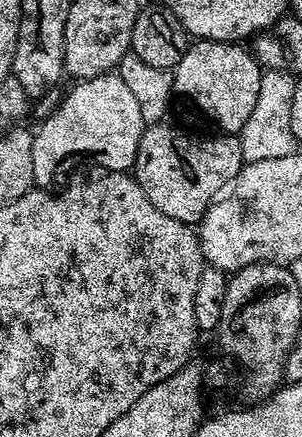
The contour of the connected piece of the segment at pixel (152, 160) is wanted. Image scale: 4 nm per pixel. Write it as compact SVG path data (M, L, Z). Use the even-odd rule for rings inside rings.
M161 121L145 126L138 141L134 177L146 197L150 197L154 209L179 223L196 225L207 213L208 204L235 180L244 164L244 154L235 134L216 133L213 139L199 139L171 127L168 121Z

